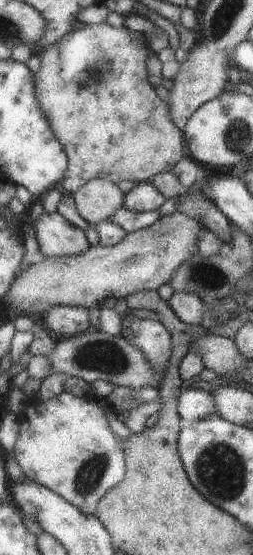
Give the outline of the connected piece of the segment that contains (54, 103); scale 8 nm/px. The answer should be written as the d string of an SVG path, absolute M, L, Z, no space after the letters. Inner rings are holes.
M106 23L103 24L84 24L77 25L67 35L58 39L55 43L50 43L45 49L39 53L40 67L37 73L34 73L34 90L40 108L49 120L51 129L55 137L63 145L65 153L68 155L68 169L61 178L59 188L63 194L71 194L83 186L85 182L89 182L93 178L103 178L118 184L123 179L133 181L133 183L147 182L150 177L159 172L171 171L172 167L185 155L188 155L184 135L182 131L170 120L168 109L164 99L159 98L156 94L156 88L150 81L150 76L146 68L146 57L149 49L148 43L143 41L143 34L139 38L132 35L134 31L127 27L112 27Z

